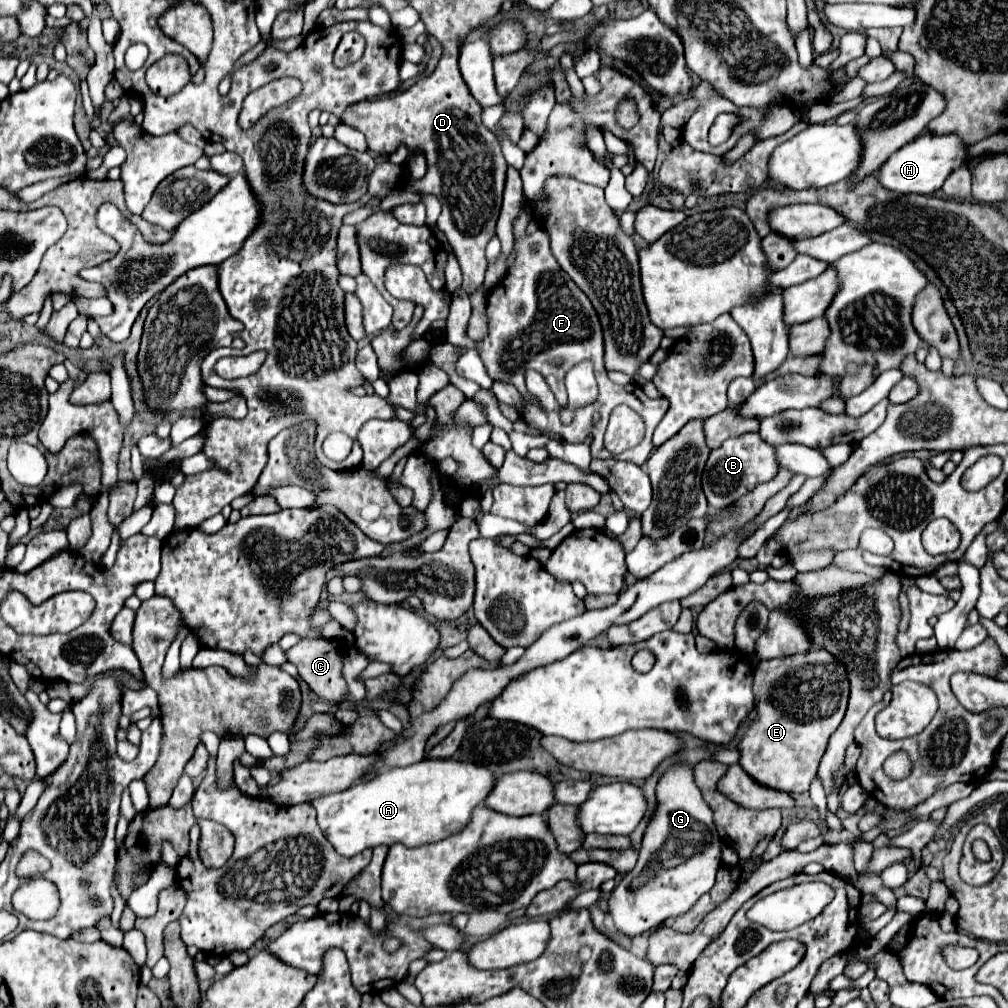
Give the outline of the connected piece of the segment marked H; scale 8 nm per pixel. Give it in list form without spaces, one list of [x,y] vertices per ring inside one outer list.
[[[924,134],[920,138],[916,138],[914,142],[906,144],[902,150],[896,150],[882,166],[880,170],[880,184],[888,190],[900,192],[900,194],[934,194],[942,188],[944,180],[958,170],[960,166],[964,166],[970,160],[968,156],[968,144],[960,142],[960,138],[956,138],[954,134],[946,134],[946,136],[936,136],[936,134]]]

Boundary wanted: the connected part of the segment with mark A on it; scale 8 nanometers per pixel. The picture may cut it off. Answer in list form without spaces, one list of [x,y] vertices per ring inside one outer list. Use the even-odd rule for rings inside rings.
[[[424,758],[406,768],[382,770],[380,774],[374,776],[374,780],[358,782],[344,792],[312,800],[310,804],[316,808],[318,826],[324,832],[324,836],[332,842],[332,846],[340,854],[354,856],[360,850],[376,848],[380,844],[392,846],[392,844],[400,842],[400,844],[412,848],[412,846],[440,842],[452,834],[458,834],[468,824],[472,810],[476,806],[484,804],[484,798],[488,798],[488,794],[492,792],[492,784],[496,784],[494,774],[490,770],[482,770],[482,766],[476,766],[472,762],[466,764],[466,762],[460,762],[454,758],[446,758],[446,760]]]

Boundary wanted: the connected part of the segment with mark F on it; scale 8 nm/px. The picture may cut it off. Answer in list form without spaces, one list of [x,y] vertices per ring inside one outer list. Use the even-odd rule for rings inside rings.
[[[524,210],[514,220],[518,258],[510,268],[510,272],[506,274],[506,278],[488,296],[486,314],[488,314],[490,334],[482,344],[478,344],[482,362],[492,380],[504,380],[514,384],[522,396],[526,396],[524,372],[530,368],[538,370],[546,378],[560,408],[564,408],[568,406],[568,396],[564,388],[566,370],[570,370],[572,364],[578,364],[582,360],[592,360],[596,378],[600,378],[600,398],[594,404],[574,410],[574,420],[570,426],[560,424],[560,410],[552,410],[548,414],[538,412],[538,408],[534,408],[530,402],[524,402],[524,422],[540,434],[542,432],[560,434],[566,442],[580,442],[584,440],[584,436],[592,436],[594,440],[592,458],[612,458],[612,454],[604,446],[604,430],[610,412],[620,404],[638,408],[638,414],[642,414],[642,418],[650,418],[650,422],[646,424],[644,440],[636,448],[630,448],[630,462],[642,466],[652,452],[652,432],[658,424],[658,418],[666,414],[668,402],[662,404],[662,400],[650,400],[642,390],[624,390],[612,384],[612,380],[608,378],[608,370],[604,368],[604,334],[596,310],[588,300],[588,296],[556,264],[548,248],[548,234],[540,230],[540,240],[534,240],[534,236],[524,234],[524,228],[530,220],[532,220],[532,210]],[[538,242],[540,242],[540,252],[532,248]],[[556,358],[562,358],[560,366],[554,366]],[[596,410],[600,410],[602,418],[598,422],[592,422],[592,412]]]

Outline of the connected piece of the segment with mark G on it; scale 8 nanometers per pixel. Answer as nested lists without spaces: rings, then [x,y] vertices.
[[[678,764],[668,768],[656,790],[658,808],[646,828],[638,864],[620,880],[608,902],[616,928],[626,936],[644,934],[666,918],[686,914],[712,890],[722,864],[722,840],[714,828],[712,812],[704,806],[702,794],[694,784],[692,766]]]

